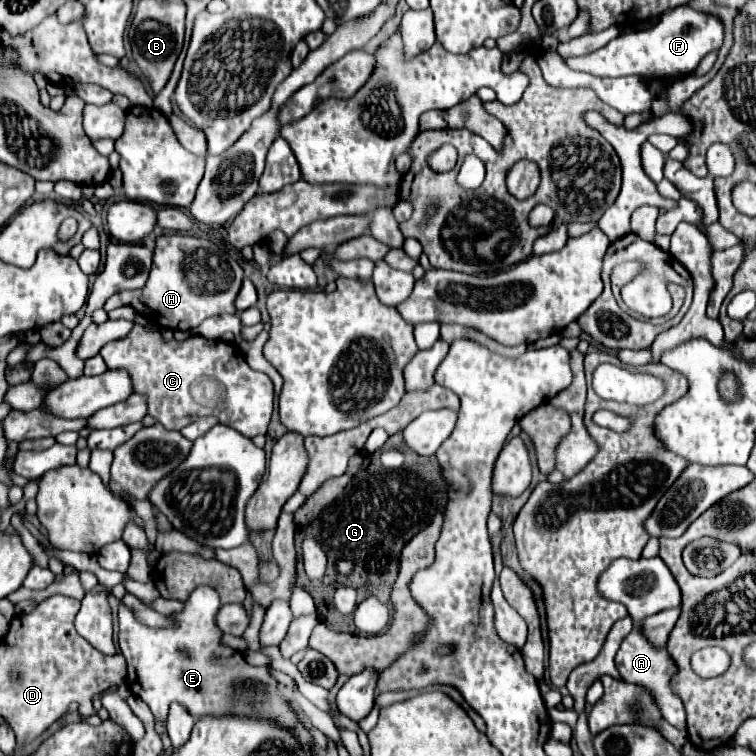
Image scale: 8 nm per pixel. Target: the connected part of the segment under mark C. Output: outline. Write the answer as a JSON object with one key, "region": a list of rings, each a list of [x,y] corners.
{"region":[[[134,326],[130,336],[106,344],[100,356],[110,370],[126,368],[130,372],[134,390],[150,396],[150,416],[166,430],[182,430],[200,416],[214,414],[222,424],[246,438],[266,434],[272,416],[274,384],[266,374],[252,370],[242,350],[234,344],[202,336],[190,336],[184,342],[164,342],[160,332],[144,332],[142,326]]]}

